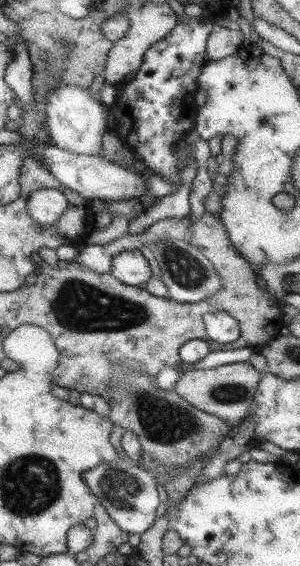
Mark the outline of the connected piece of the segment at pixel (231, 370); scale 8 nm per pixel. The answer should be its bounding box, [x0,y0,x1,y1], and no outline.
[171,362,259,428]

